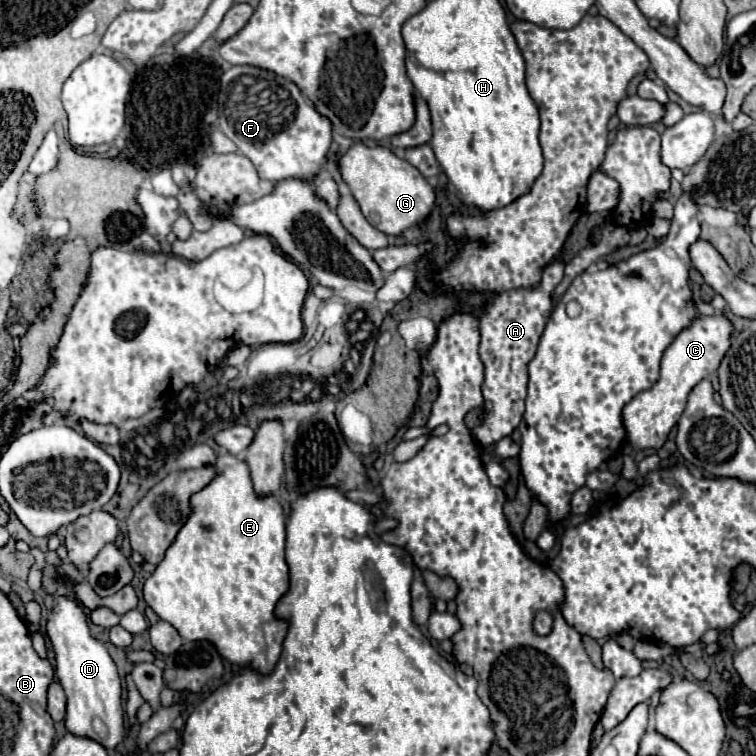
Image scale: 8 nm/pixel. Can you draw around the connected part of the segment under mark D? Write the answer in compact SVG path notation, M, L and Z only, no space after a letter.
M56 596L48 616L46 634L56 654L56 678L68 696L66 704L68 732L94 738L96 742L102 742L108 750L112 750L124 736L120 678L106 646L92 636L90 618L82 610L80 602L72 600L70 596Z

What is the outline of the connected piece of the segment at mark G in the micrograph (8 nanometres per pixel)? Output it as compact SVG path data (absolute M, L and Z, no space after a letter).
M358 142L340 158L340 172L360 204L364 218L386 236L394 238L404 230L420 226L436 208L436 192L426 178L384 146L368 148Z

